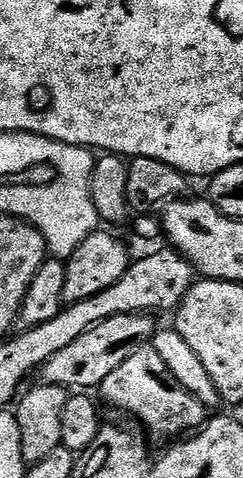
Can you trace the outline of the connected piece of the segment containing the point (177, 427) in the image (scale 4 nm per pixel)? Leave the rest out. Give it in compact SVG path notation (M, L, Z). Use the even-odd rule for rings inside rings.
M150 346L139 348L134 354L130 354L130 358L126 358L126 362L122 362L122 366L118 366L114 374L110 374L110 378L100 383L98 392L99 395L104 395L106 403L113 404L114 407L121 408L124 412L129 412L134 419L141 420L141 422L136 422L156 436L180 438L185 434L195 433L206 420L204 404L198 402L194 394L178 386L166 362L162 362L161 356Z

